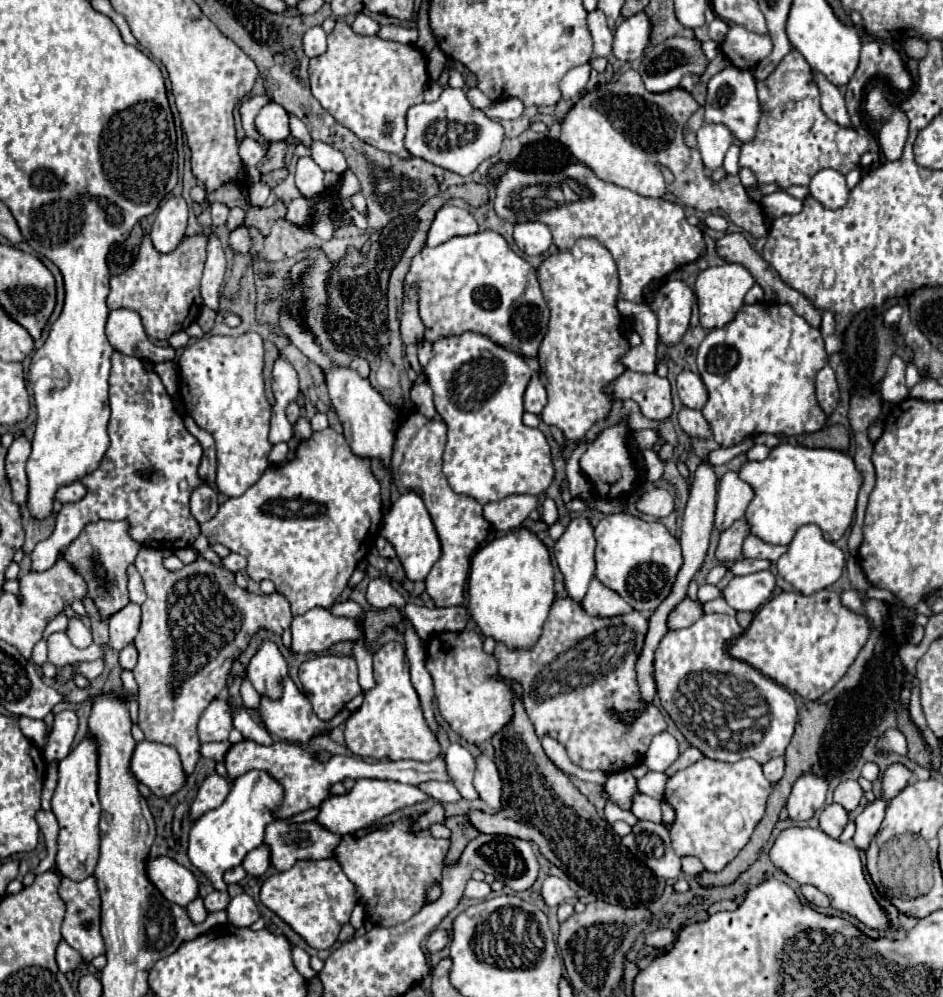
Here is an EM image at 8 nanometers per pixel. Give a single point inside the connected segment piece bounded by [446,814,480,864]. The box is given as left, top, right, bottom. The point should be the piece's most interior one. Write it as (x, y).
(462, 830)

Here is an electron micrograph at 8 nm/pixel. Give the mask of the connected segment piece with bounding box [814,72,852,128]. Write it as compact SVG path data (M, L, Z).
M814 72L814 80L818 82L820 86L820 94L822 94L822 110L824 114L834 120L836 124L844 126L844 128L852 128L852 120L850 120L850 114L846 110L846 104L844 104L844 96L840 94L838 86L830 84L822 74Z

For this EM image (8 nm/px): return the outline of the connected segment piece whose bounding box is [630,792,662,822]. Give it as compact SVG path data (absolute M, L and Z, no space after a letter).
M642 792L634 796L630 812L634 816L638 816L638 818L648 818L648 820L654 820L656 818L656 822L662 822L662 820L658 820L658 812L654 810L654 800L650 796L642 794Z

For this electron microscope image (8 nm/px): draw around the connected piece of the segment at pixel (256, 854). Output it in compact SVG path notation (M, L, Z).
M262 844L260 848L252 850L244 862L242 862L242 868L250 874L250 876L262 876L270 866L270 856L268 856L268 846Z

